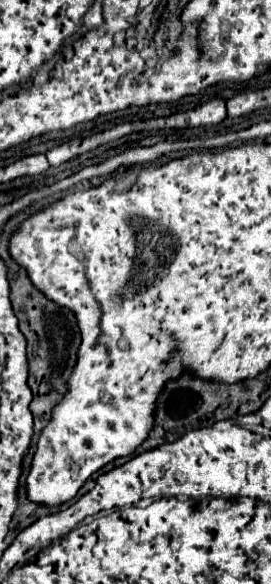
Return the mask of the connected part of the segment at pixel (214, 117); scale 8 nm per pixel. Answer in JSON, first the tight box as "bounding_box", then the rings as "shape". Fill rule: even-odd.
{"bounding_box":[188,100,226,126],"shape":[[[212,100],[188,114],[188,126],[216,126],[226,118],[224,100]]]}

